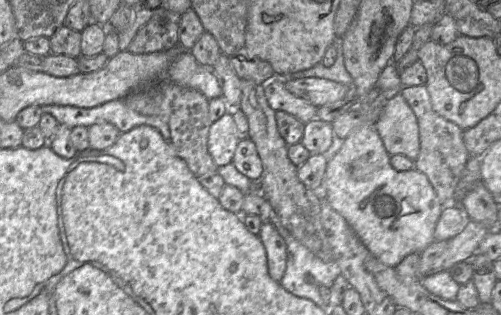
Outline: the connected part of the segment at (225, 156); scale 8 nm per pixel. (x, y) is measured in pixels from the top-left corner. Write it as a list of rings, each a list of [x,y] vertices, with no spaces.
[[[229,110],[212,123],[209,129],[208,151],[218,167],[232,162],[239,141],[231,110]]]

